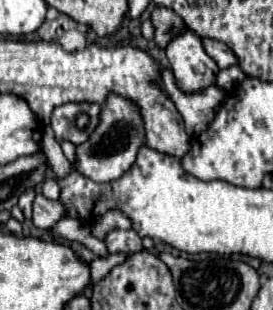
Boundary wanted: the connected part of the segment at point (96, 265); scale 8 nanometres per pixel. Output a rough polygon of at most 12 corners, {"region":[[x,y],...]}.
{"region":[[109,255],[107,259],[93,259],[91,287],[101,281],[113,263],[121,263],[129,255]]}

